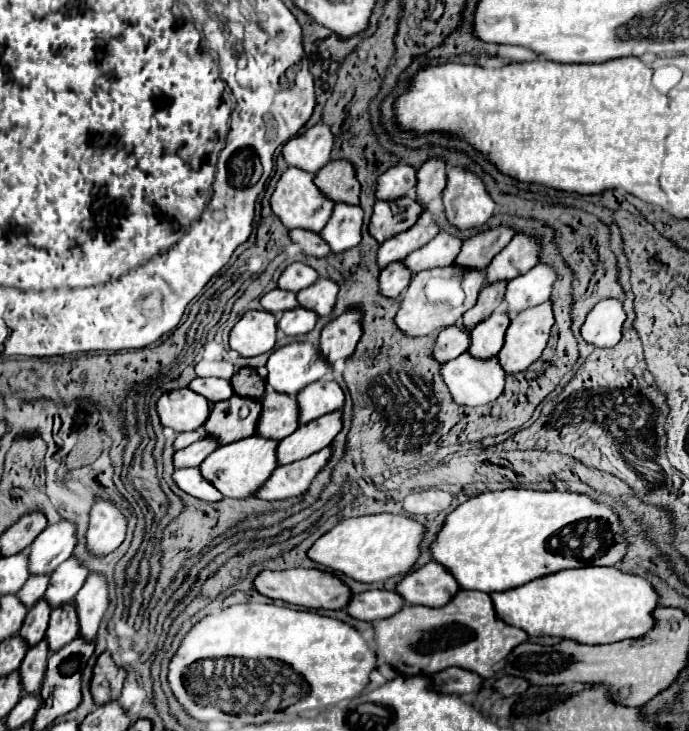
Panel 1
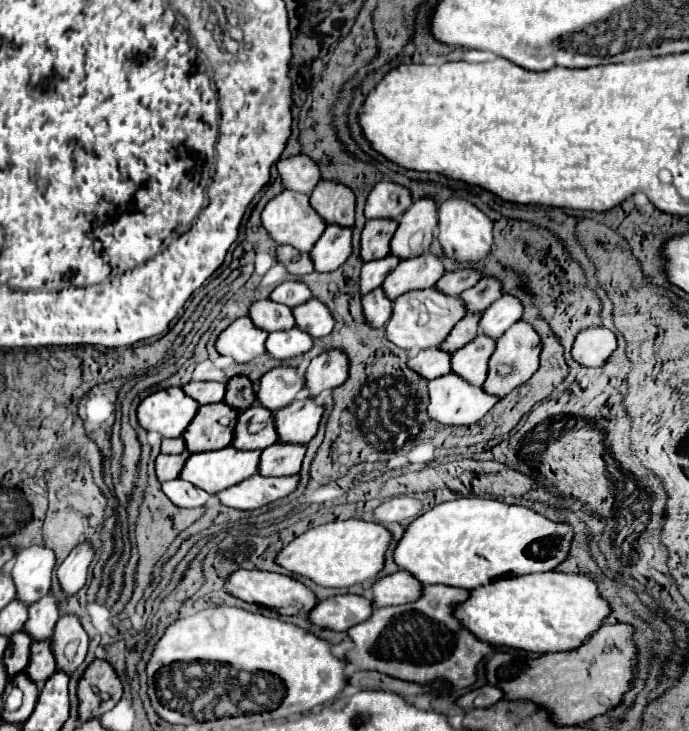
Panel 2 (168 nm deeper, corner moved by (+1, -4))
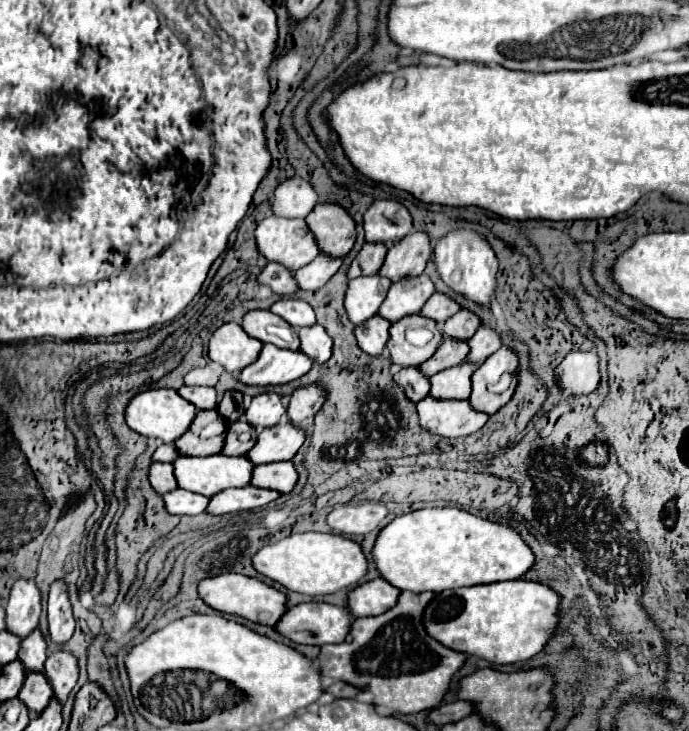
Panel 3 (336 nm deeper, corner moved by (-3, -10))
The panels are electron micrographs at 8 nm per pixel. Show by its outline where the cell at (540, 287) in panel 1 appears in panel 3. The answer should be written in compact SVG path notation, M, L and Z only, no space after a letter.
M479 327L477 333L469 339L469 355L467 361L481 365L489 355L493 355L501 347L499 335L489 327Z

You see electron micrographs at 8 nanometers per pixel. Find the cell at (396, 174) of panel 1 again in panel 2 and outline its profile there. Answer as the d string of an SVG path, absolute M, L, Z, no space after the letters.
M379 181L365 205L365 217L367 219L379 219L379 217L391 217L399 219L411 205L411 191L403 185L391 183L391 181Z

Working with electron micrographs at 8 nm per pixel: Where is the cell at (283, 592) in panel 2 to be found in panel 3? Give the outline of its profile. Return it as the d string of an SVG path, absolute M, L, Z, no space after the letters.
M227 573L227 575L217 575L211 579L203 579L199 583L199 597L215 611L229 613L229 615L239 615L247 621L261 623L261 625L275 625L283 611L287 609L287 599L281 591L267 587L263 581L245 577L239 573Z

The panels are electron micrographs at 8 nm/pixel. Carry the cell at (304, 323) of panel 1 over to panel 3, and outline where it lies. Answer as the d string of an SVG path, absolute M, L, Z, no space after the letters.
M263 345L257 361L245 367L237 375L237 379L243 385L257 387L285 385L303 377L311 365L311 359L307 359L307 355L303 355L301 351L287 351L273 345Z

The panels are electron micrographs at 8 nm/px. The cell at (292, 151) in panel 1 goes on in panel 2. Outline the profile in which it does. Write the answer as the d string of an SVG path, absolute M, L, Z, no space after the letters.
M305 153L277 161L277 169L283 179L283 187L293 189L297 193L309 195L321 179L319 165L313 159L309 159Z

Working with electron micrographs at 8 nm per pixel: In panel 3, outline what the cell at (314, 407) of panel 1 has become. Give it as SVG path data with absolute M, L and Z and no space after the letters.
M283 419L275 427L259 431L255 447L245 457L251 459L253 465L289 461L303 445L303 439L305 439L305 433L293 423L289 423L287 419Z

